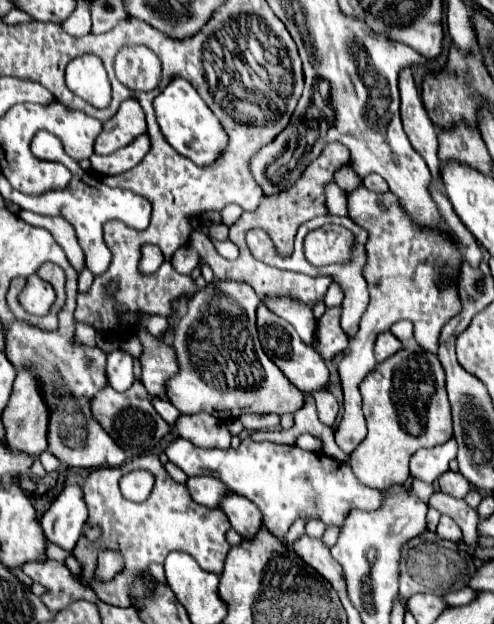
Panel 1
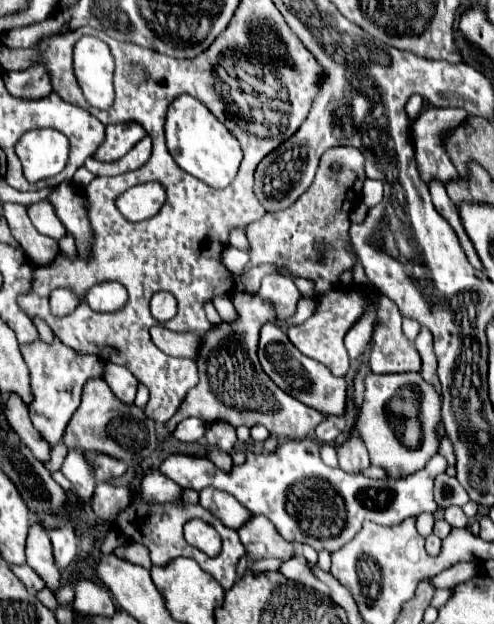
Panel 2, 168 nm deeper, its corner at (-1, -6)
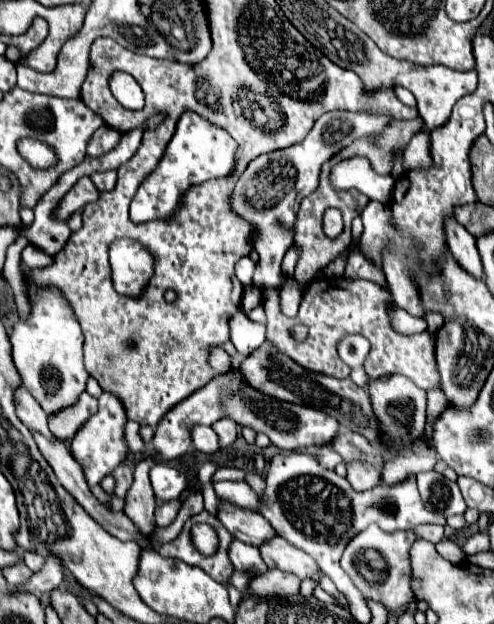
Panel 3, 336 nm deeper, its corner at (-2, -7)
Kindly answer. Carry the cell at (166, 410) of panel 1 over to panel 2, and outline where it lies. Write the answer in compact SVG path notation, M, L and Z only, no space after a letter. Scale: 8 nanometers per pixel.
M187 418L177 426L177 430L173 434L181 442L199 442L205 431L206 425L199 418Z

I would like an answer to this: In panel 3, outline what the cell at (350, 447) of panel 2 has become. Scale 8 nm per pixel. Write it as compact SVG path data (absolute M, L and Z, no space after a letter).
M346 463L346 469L348 469L346 479L356 491L372 489L374 485L380 483L380 469L376 469L370 463Z

